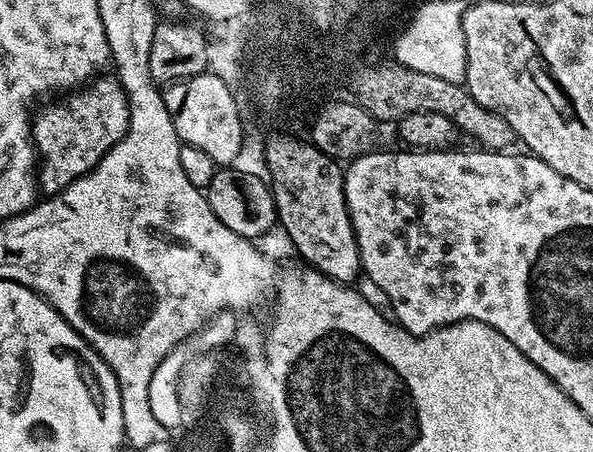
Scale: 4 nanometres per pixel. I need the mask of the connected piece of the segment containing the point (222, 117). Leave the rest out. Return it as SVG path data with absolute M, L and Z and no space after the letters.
M207 73L169 84L162 91L162 96L172 117L172 125L185 146L204 149L204 153L208 153L216 165L233 164L230 162L242 151L244 134L236 102L228 91L228 85Z

